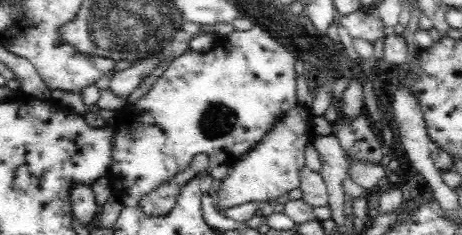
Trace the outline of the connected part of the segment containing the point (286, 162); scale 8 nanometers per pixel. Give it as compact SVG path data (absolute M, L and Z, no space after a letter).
M295 107L289 113L285 113L281 119L260 139L260 142L254 146L253 150L249 150L245 155L241 155L238 160L233 163L233 171L222 179L222 184L217 192L216 210L219 213L237 207L243 204L253 204L261 202L269 202L270 200L283 195L295 189L300 185L298 169L305 164L304 145L307 137L313 139L314 133L312 129L312 119L306 114L304 107Z

